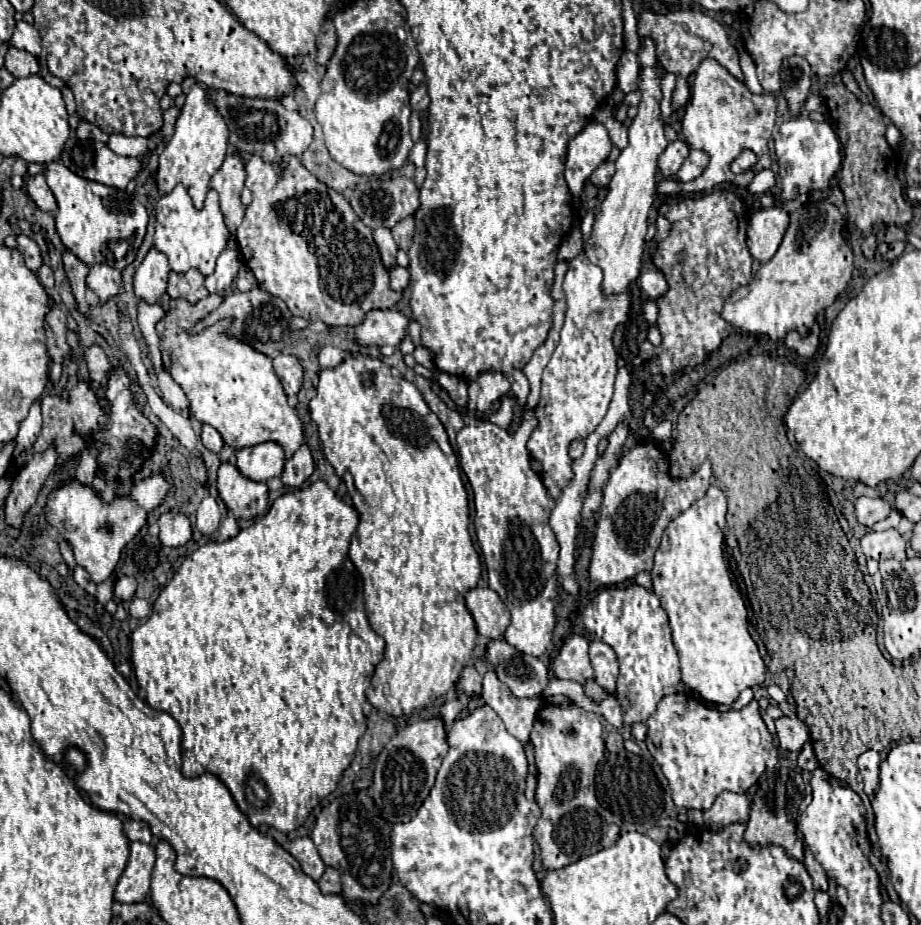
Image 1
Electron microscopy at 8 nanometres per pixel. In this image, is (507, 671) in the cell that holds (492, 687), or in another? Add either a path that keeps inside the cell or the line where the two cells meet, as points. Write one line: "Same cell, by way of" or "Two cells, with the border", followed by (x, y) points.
Two cells, with the border (489, 669), (494, 670), (497, 674), (497, 679), (501, 683), (505, 683), (513, 695), (520, 698), (540, 698)

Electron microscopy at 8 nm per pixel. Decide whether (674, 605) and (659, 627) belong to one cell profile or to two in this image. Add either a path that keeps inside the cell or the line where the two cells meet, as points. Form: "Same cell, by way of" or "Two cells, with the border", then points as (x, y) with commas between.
Two cells, with the border (652, 590), (652, 592), (658, 597), (661, 607), (665, 610), (666, 616), (669, 620), (669, 625), (672, 631), (672, 640), (680, 659), (682, 681)

